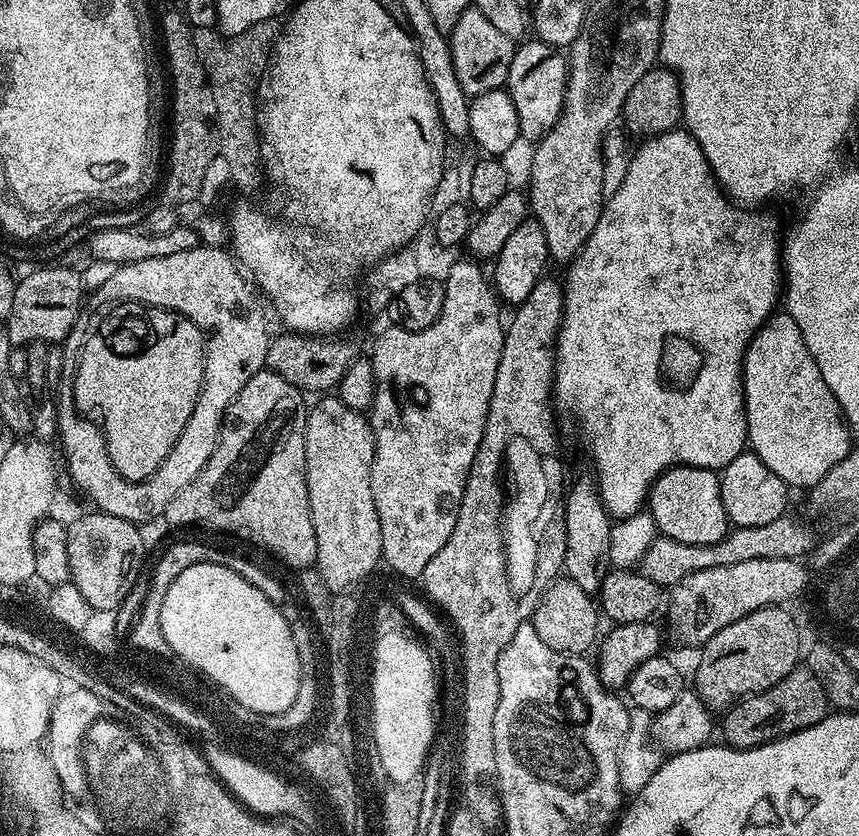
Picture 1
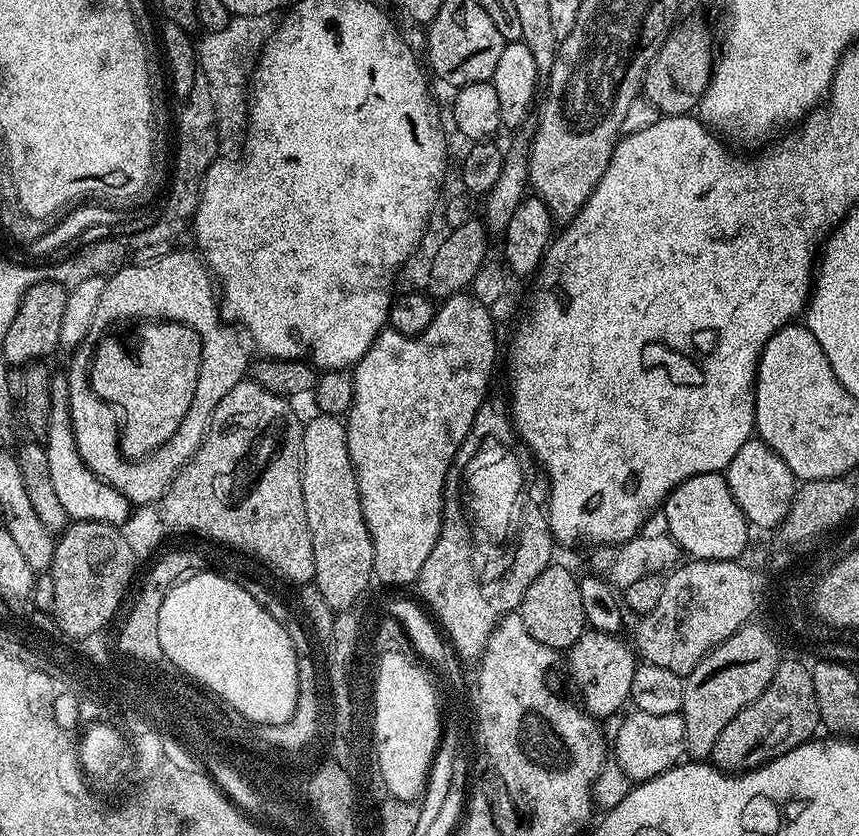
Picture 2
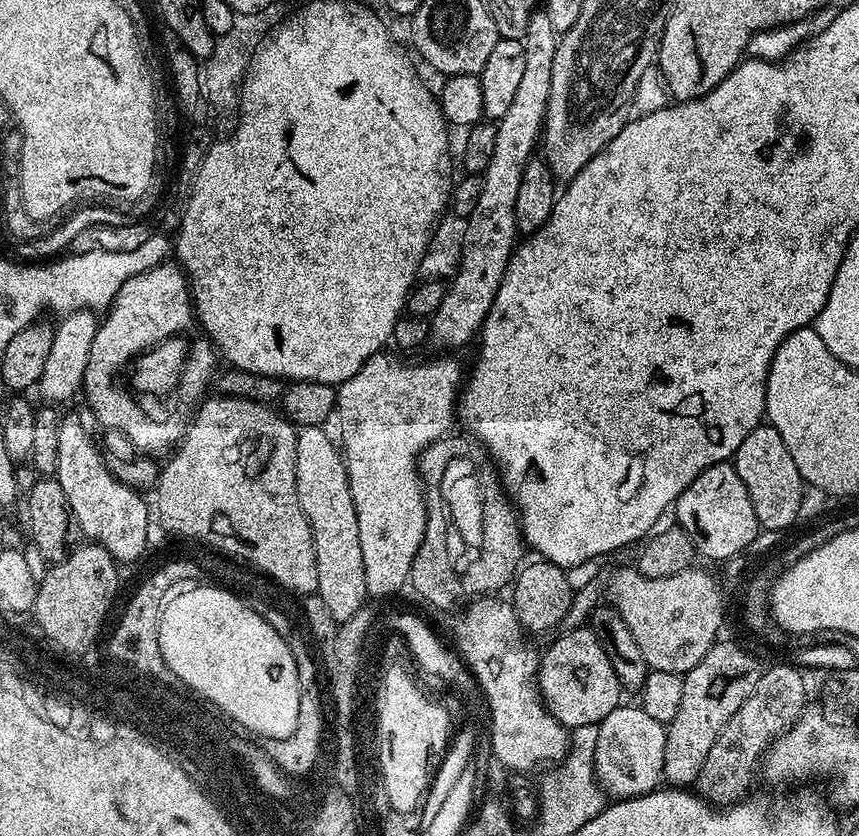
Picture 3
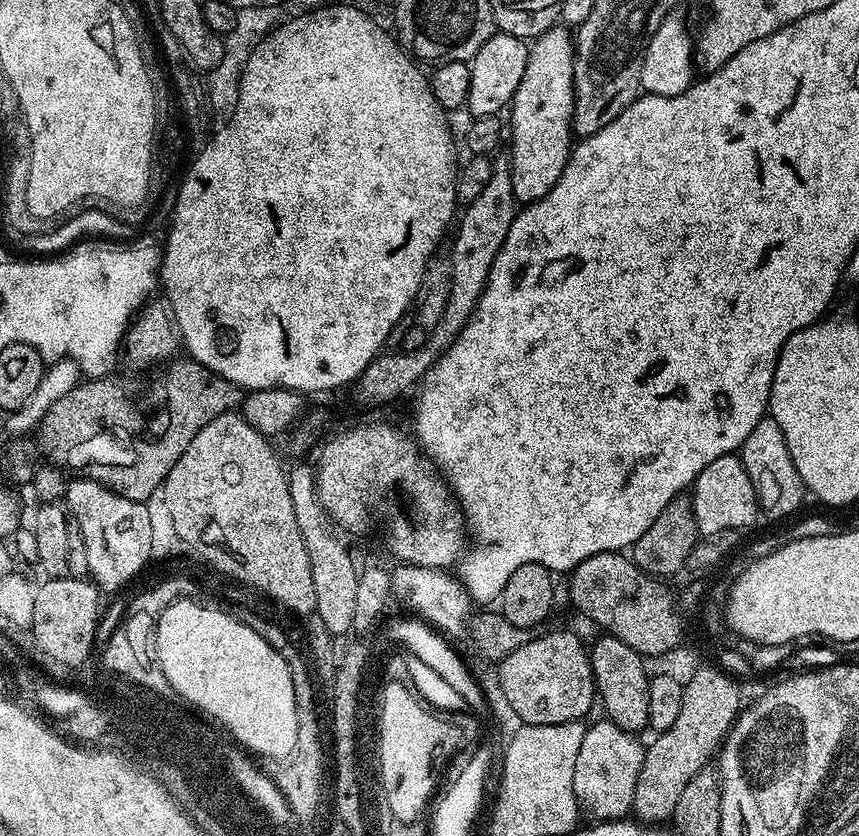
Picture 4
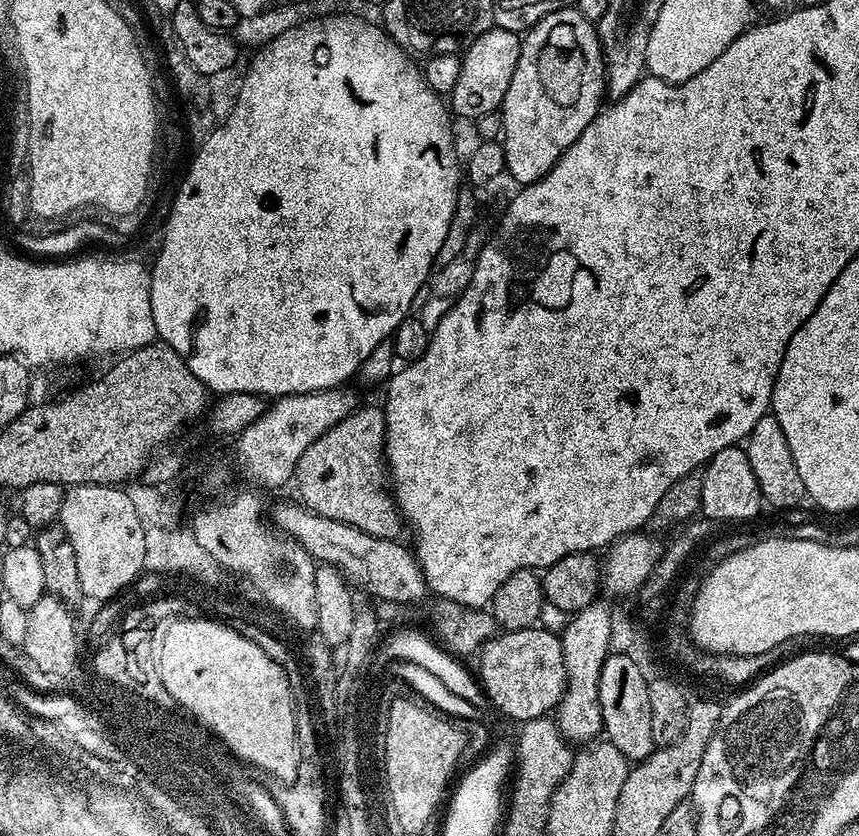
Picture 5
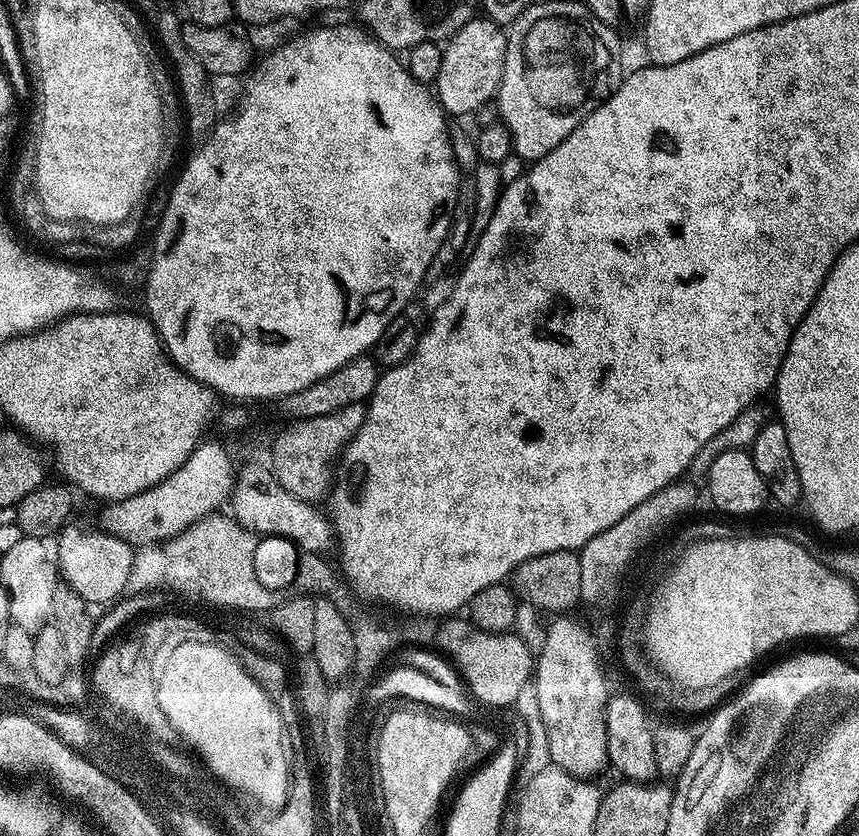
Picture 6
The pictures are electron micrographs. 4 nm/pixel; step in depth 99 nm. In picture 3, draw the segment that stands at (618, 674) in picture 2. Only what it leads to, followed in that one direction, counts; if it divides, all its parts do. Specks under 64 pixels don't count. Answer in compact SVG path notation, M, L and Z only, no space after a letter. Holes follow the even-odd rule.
M591 627L564 630L560 634L538 660L535 683L544 705L569 730L587 724L599 726L610 710L621 707L622 685L618 674L614 674L614 666L610 666L610 658L606 658L606 650L602 650L602 642L598 642Z

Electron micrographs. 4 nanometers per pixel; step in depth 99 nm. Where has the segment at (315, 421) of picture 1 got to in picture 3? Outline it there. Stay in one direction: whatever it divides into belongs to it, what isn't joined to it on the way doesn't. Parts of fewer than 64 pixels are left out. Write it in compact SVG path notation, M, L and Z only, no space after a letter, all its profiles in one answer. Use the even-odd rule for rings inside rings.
M323 427L300 428L296 433L296 489L298 502L308 519L314 538L314 558L318 566L318 586L315 593L326 602L326 607L337 622L343 622L365 607L369 599L366 590L366 566L362 566L362 546L358 546L358 514L348 485L348 465L337 441L324 433Z

